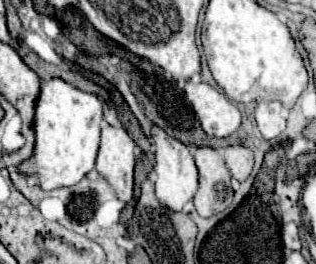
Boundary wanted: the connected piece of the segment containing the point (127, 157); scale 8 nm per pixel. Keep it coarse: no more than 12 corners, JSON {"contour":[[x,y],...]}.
{"contour":[[103,124],[95,168],[123,202],[133,198],[135,142]]}

